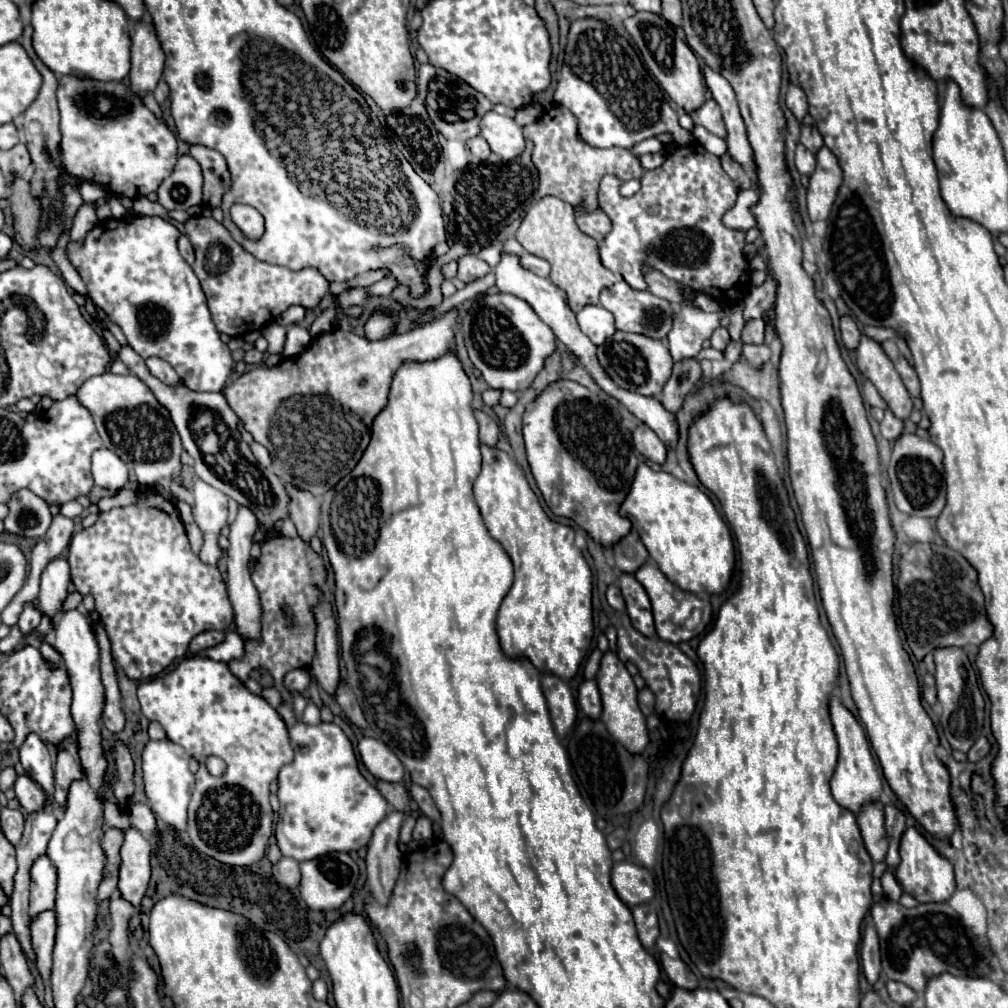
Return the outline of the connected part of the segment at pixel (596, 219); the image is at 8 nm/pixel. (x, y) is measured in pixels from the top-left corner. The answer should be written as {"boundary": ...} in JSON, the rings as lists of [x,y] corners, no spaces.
{"boundary":[[[576,208],[576,222],[578,222],[578,228],[580,228],[584,234],[592,236],[592,238],[598,240],[598,242],[600,242],[600,240],[610,232],[610,228],[612,228],[608,216],[604,216],[604,212],[602,212],[600,208],[598,208],[596,212],[590,212],[590,214],[586,214],[582,208]]]}

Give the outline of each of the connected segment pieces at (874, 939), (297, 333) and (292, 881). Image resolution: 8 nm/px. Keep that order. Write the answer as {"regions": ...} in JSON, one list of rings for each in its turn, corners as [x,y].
{"regions":[[[[866,924],[864,934],[862,934],[862,944],[860,944],[860,960],[862,960],[862,970],[868,978],[870,984],[874,984],[880,976],[880,946],[878,946],[878,934],[872,924]]],[[[290,324],[288,326],[288,332],[286,332],[286,344],[284,344],[284,356],[286,358],[292,358],[292,356],[298,356],[302,354],[308,344],[312,342],[312,336],[306,328],[298,326],[298,324]]],[[[282,856],[276,864],[272,864],[272,874],[278,884],[284,884],[288,888],[296,888],[300,884],[300,868],[292,858]]]]}

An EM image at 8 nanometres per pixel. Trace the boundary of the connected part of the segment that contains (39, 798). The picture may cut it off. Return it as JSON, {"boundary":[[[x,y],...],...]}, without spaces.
{"boundary":[[[28,776],[16,778],[16,796],[26,812],[40,812],[46,806],[46,792]]]}

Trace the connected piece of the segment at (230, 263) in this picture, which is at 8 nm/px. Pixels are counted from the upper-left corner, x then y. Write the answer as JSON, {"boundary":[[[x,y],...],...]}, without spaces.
{"boundary":[[[192,216],[184,228],[196,252],[196,262],[192,268],[202,284],[218,332],[228,336],[244,336],[250,330],[262,330],[262,326],[276,320],[292,304],[316,308],[328,292],[328,280],[324,280],[316,268],[290,270],[262,262],[246,252],[230,236],[226,226],[214,218]]]}

